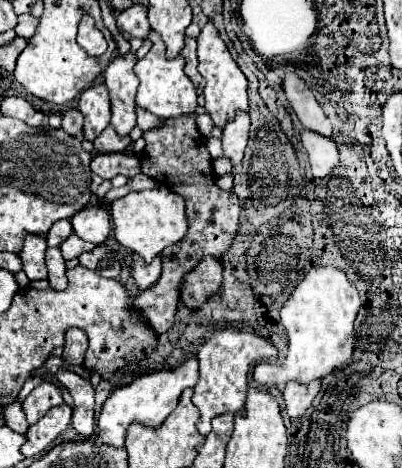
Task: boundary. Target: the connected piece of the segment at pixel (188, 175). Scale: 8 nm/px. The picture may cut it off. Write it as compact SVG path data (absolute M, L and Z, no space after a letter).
M182 115L178 119L166 119L164 127L150 129L144 133L146 147L140 157L142 173L152 177L158 185L164 185L186 199L186 217L190 221L190 231L182 243L166 247L162 251L162 275L154 287L144 289L132 303L154 333L164 333L174 323L176 305L180 301L180 281L182 277L204 257L220 257L226 247L230 247L232 237L238 233L240 203L232 191L222 191L216 185L216 175L212 169L212 157L206 149L206 139L196 127L194 115Z

